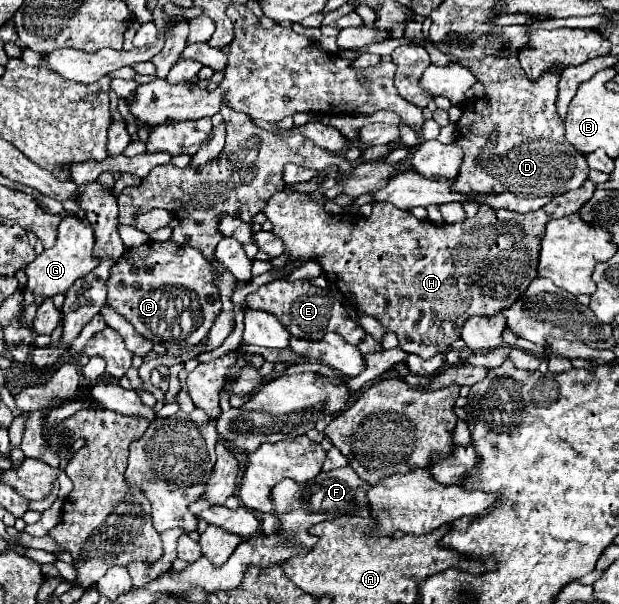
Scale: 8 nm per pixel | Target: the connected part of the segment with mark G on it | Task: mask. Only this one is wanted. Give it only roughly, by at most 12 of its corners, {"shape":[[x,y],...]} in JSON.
{"shape":[[64,218],[56,246],[26,266],[34,296],[50,298],[98,266],[94,230]]}

